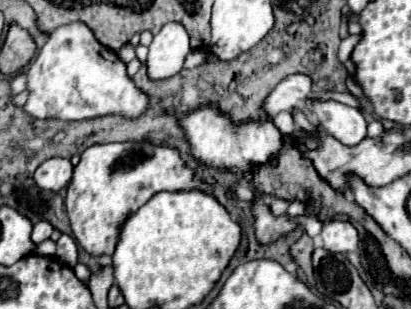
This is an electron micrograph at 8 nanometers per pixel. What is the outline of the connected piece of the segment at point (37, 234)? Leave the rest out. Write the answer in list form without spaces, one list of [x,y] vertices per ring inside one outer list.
[[[39,221],[39,223],[35,223],[35,227],[33,227],[31,239],[33,239],[33,243],[41,243],[41,241],[49,239],[51,233],[53,233],[53,225],[51,225],[49,221]]]

